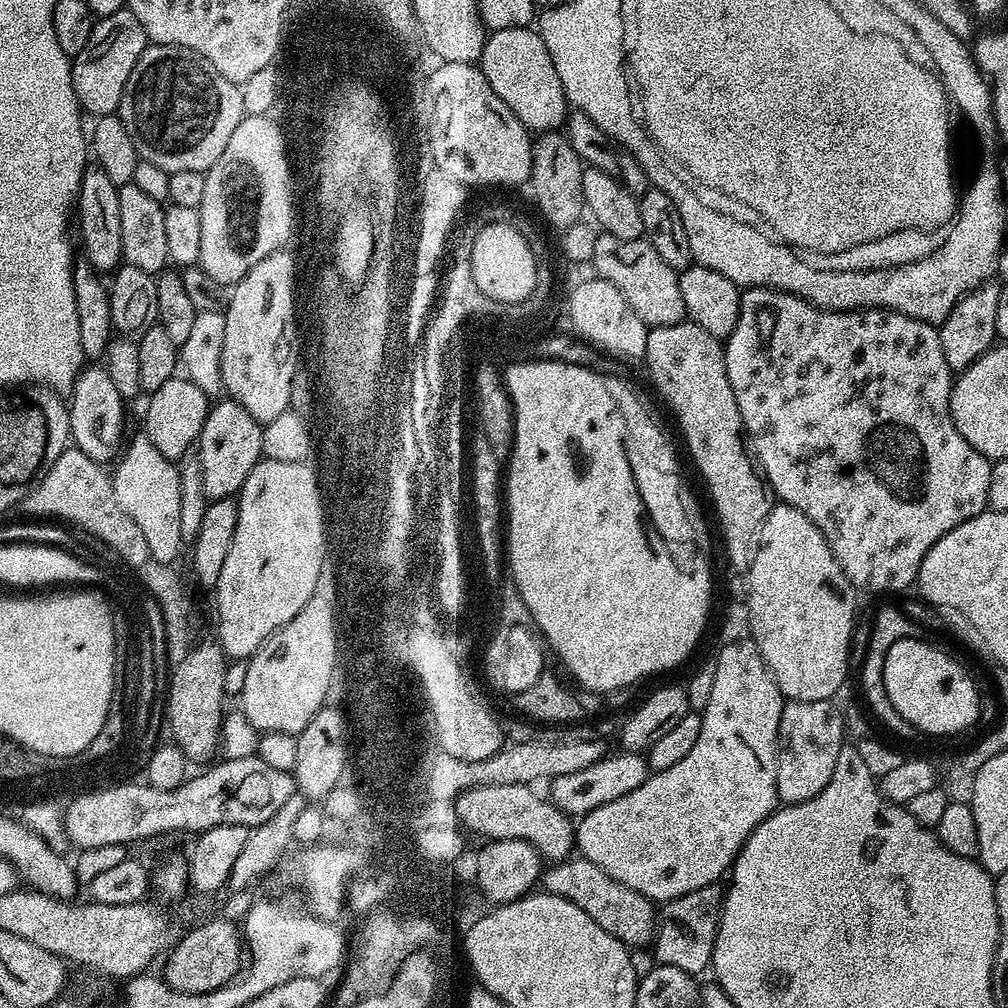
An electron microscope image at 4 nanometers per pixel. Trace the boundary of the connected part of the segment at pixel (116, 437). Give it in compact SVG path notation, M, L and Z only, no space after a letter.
M102 366L80 369L70 389L72 401L67 401L68 430L71 443L94 462L111 465L121 455L124 436L124 404L126 397L118 394L110 374Z

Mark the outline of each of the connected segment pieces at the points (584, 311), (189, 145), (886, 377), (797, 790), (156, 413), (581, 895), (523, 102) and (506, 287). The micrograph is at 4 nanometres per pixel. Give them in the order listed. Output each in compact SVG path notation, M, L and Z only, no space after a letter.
M591 279L582 281L568 296L568 316L576 327L575 335L593 349L617 361L643 361L646 354L646 338L650 331L649 325L644 324L642 318L634 314L634 310L630 310L626 298L622 298L622 294L610 281Z
M149 43L134 70L130 70L126 90L122 90L118 115L126 126L126 134L130 134L134 142L139 159L154 162L154 166L162 166L162 170L167 172L198 170L207 173L214 162L222 158L230 142L230 134L238 130L246 113L242 106L240 84L218 74L218 70L214 70L214 66L206 62L202 54L182 46Z
M744 288L740 294L738 324L736 329L728 335L728 339L724 344L724 357L726 358L726 374L730 378L730 386L734 390L734 402L738 402L738 410L742 414L744 430L747 439L750 441L750 448L754 453L755 463L758 465L769 489L775 495L777 492L780 495L779 499L783 503L788 504L791 508L798 509L802 514L806 514L806 518L810 518L810 522L814 522L814 526L818 526L818 530L822 534L822 538L826 538L826 542L830 546L838 566L846 574L848 581L857 589L869 588L872 592L904 592L911 584L913 587L920 575L922 562L926 558L926 554L934 546L934 542L938 542L938 538L950 534L950 530L954 530L954 526L962 526L962 522L980 515L981 512L988 508L988 491L990 490L992 464L988 458L984 457L958 432L954 422L951 420L950 404L954 373L948 367L946 354L942 354L942 342L940 341L937 325L928 324L926 321L918 318L910 318L901 312L892 312L888 308L865 308L861 306L855 310L829 310L817 308L816 305L809 304L802 297L796 296L792 292L780 292L777 288Z
M832 700L785 703L776 739L776 795L785 805L822 794L834 774L834 761L846 743L844 713L834 705Z
M173 378L158 386L158 390L147 397L148 409L144 412L143 435L154 442L158 454L168 460L179 462L193 451L199 441L200 431L208 417L210 397L187 378Z
M569 858L549 863L542 872L542 886L543 882L543 891L547 895L561 896L574 902L578 910L594 918L594 922L598 922L598 926L602 926L606 934L618 938L625 946L648 946L653 943L658 919L653 901L630 890L630 886L622 886L622 882L610 878L606 870L594 866L594 862L583 858Z
M535 27L492 32L484 41L478 67L486 82L490 82L490 90L494 90L494 94L510 106L525 128L543 134L559 129L565 123L570 105L564 97L558 70L554 70L554 62L550 62L550 54Z
M493 222L485 226L473 244L472 276L482 294L503 306L517 306L529 299L538 288L536 264L538 257L531 252L527 239L512 222Z

